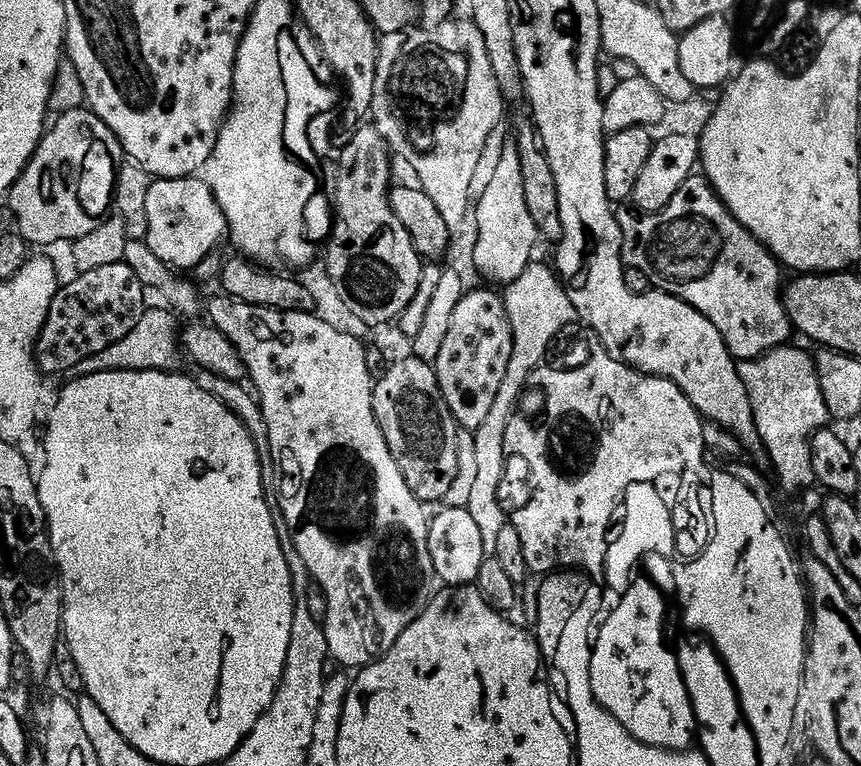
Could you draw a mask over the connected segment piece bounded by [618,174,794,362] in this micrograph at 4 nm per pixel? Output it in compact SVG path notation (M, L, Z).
M693 174L689 180L682 182L682 190L678 190L674 198L670 198L661 212L631 211L621 211L618 216L622 234L621 260L627 267L642 270L642 274L650 278L653 289L678 297L710 318L710 322L718 326L718 334L722 334L730 354L737 362L757 360L773 348L787 345L791 341L788 339L794 336L794 329L784 305L782 284L780 288L780 261L763 242L750 234L750 230L746 230L746 226L742 226L742 222L734 218L734 214L730 214L707 176Z

